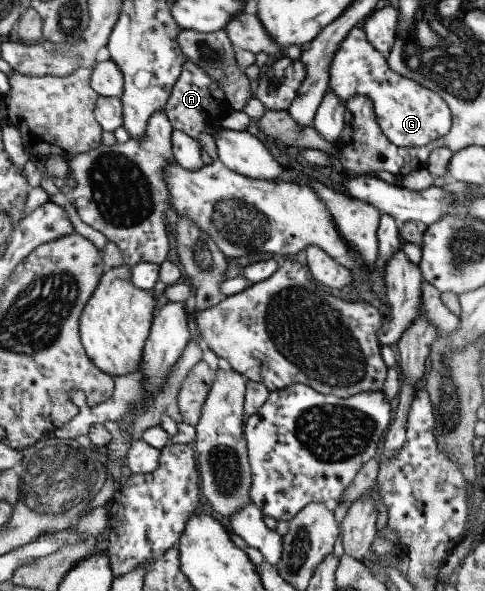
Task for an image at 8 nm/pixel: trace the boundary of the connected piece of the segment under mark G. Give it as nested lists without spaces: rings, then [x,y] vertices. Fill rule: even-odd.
[[[353,27],[341,41],[329,67],[327,90],[331,90],[341,104],[355,94],[368,96],[373,104],[375,120],[385,138],[397,147],[421,147],[446,135],[450,129],[450,111],[437,93],[419,82],[400,77],[388,69],[386,59],[373,48],[361,27]]]

